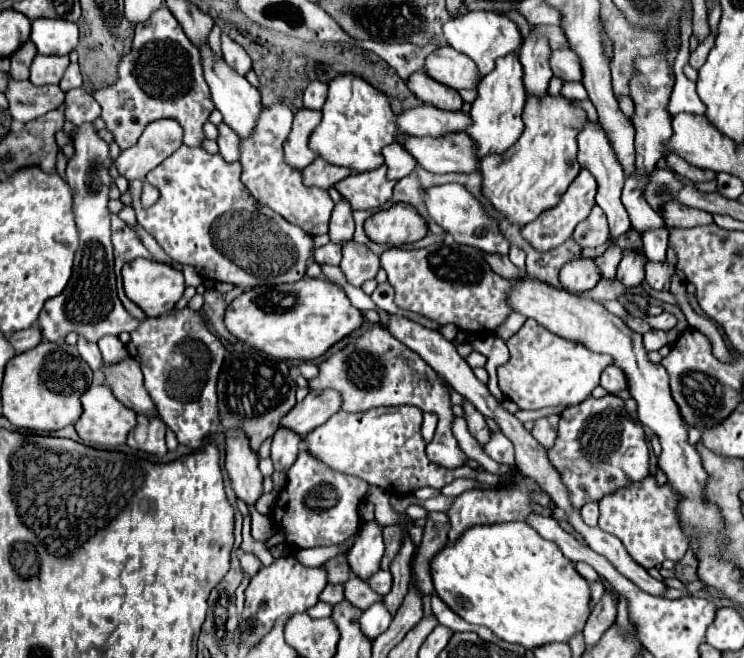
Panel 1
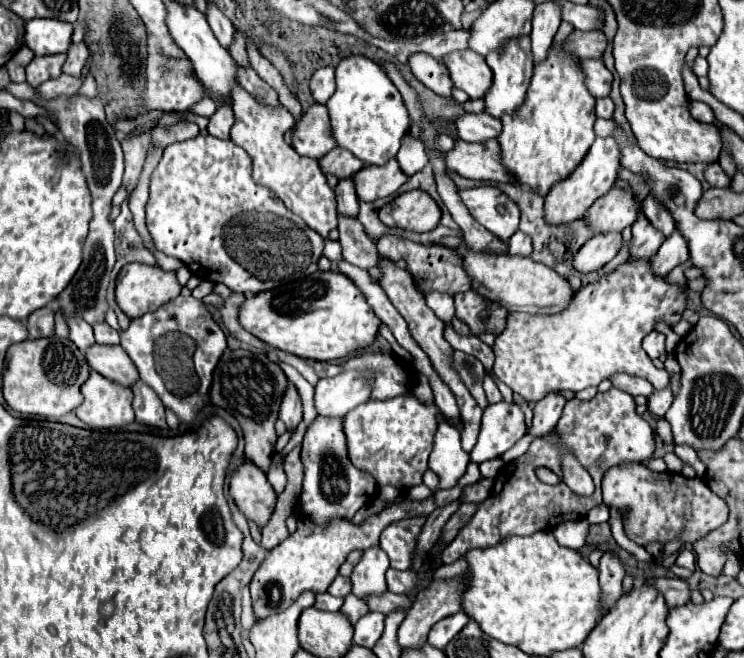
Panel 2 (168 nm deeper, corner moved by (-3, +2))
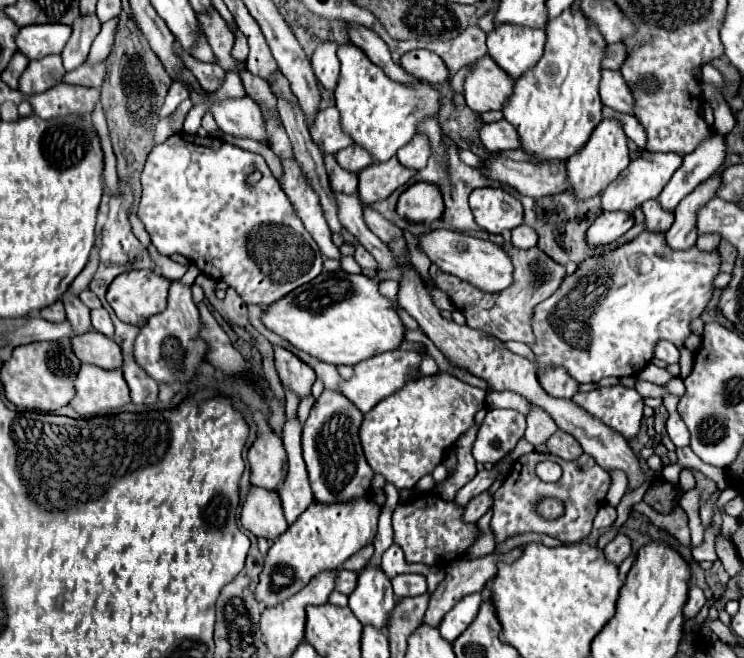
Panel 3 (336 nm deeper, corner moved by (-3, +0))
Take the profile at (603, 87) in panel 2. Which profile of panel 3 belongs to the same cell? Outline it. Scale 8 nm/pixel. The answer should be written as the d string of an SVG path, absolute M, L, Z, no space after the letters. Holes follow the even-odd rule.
M602 70L600 98L604 106L610 106L618 112L632 114L632 94L628 92L628 86L624 84L624 78L620 76L620 72Z

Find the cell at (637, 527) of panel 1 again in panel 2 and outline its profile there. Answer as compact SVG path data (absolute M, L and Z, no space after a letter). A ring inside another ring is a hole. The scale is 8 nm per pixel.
M628 464L628 466L612 466L612 470L604 472L602 480L604 504L610 508L626 508L628 518L624 520L624 530L630 540L640 546L648 542L662 540L670 542L674 538L682 538L684 542L696 542L700 534L708 534L708 530L722 526L728 520L728 506L722 498L716 498L704 480L700 478L684 478L682 474L672 472L652 472L644 464Z

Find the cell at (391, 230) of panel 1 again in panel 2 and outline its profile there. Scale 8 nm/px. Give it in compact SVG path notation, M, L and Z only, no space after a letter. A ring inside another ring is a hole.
M410 190L404 192L400 196L396 196L392 202L388 202L382 210L380 210L380 220L386 226L398 226L404 230L412 230L412 232L430 232L438 226L440 222L440 206L432 200L430 194L426 194L424 190Z

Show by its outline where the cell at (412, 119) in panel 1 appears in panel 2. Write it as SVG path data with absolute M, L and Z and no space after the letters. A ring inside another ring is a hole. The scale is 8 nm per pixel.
M464 114L456 118L456 134L466 142L486 142L498 138L500 134L500 118L492 118L490 114Z

